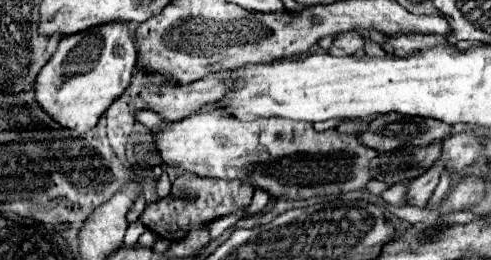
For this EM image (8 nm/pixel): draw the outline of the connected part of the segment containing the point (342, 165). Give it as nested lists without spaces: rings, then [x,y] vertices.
[[[219,108],[187,116],[159,130],[153,136],[153,146],[167,166],[179,166],[197,176],[237,178],[287,200],[361,190],[371,180],[369,162],[377,156],[355,134],[339,134],[337,130],[315,132],[311,122],[287,118],[259,118],[245,124]]]

